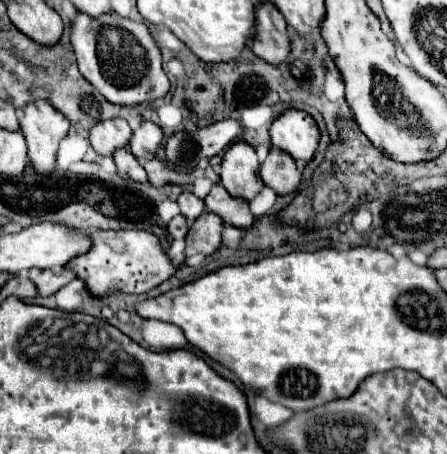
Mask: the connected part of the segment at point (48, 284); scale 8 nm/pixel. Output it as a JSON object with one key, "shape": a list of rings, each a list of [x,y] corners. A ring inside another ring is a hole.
{"shape":[[[40,268],[30,270],[30,280],[36,284],[40,296],[56,294],[62,286],[66,286],[74,278],[76,278],[76,274],[70,268],[64,268],[58,274],[54,270],[40,270]]]}

